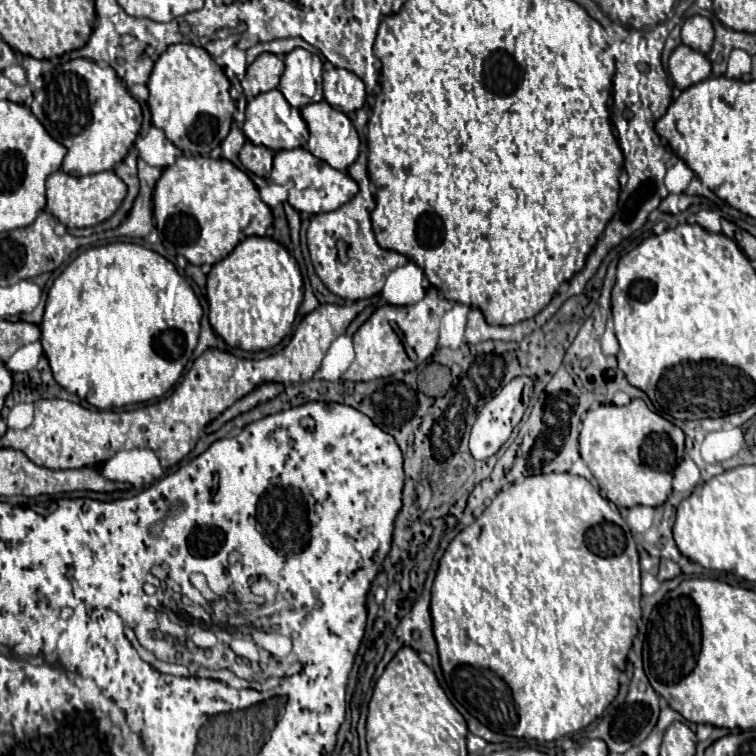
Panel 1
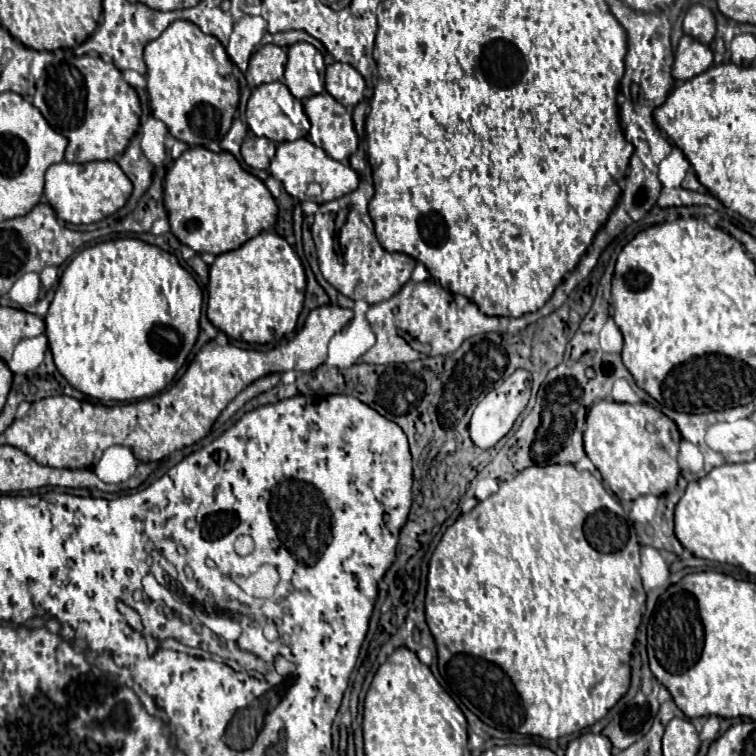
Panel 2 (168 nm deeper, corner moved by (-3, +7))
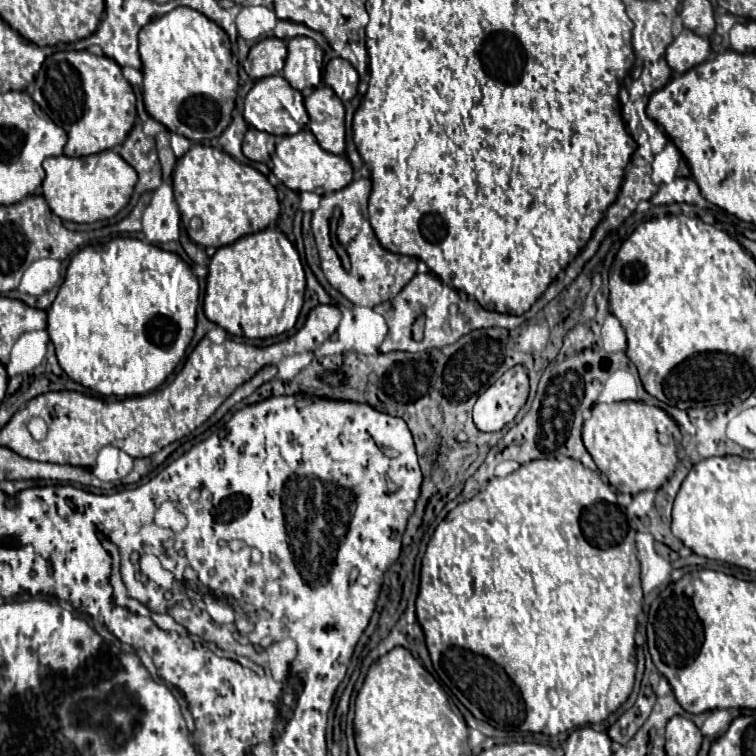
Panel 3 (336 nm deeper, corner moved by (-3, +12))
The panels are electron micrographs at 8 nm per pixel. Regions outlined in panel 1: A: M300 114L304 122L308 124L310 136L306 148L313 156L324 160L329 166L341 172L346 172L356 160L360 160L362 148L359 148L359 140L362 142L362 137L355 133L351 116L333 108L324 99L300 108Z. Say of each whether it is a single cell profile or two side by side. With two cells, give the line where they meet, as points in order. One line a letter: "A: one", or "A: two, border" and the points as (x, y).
A: one

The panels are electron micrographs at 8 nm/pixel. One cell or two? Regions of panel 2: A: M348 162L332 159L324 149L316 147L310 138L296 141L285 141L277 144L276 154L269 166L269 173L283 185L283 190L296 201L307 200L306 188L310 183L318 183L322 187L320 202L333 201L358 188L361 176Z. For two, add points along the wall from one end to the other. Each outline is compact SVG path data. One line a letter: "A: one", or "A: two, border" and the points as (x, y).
A: one

